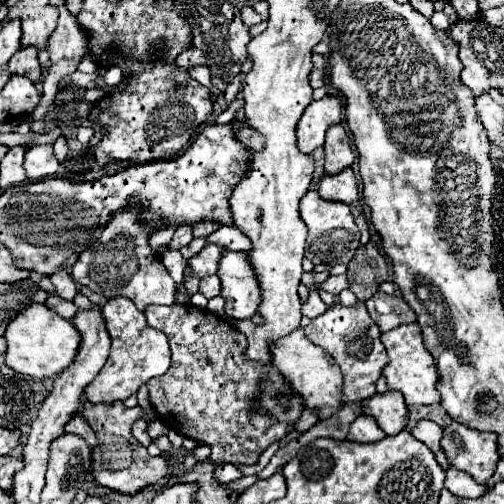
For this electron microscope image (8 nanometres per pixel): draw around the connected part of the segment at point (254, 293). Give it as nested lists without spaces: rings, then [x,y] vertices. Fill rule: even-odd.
[[[224,249],[224,255],[222,255],[220,267],[218,267],[218,277],[222,281],[222,297],[226,301],[224,313],[232,319],[252,319],[260,305],[260,291],[258,291],[258,283],[252,273],[252,267],[246,261],[246,253]]]

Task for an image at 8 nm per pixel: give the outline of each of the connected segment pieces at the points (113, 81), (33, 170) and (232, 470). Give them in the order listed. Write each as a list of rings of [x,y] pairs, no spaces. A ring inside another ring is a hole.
[[[117,65],[108,68],[102,78],[108,86],[118,86],[124,81],[122,70]]]
[[[34,145],[28,147],[24,169],[30,181],[40,181],[46,175],[54,175],[60,167],[60,161],[54,155],[52,145]]]
[[[226,463],[226,465],[218,465],[218,467],[216,467],[214,477],[216,477],[216,481],[218,481],[218,483],[232,483],[232,481],[240,479],[240,477],[242,477],[242,473],[240,473],[240,469],[238,469],[236,465]]]

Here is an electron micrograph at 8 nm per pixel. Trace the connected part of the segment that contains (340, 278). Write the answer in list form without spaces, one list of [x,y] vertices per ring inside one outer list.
[[[330,275],[322,285],[320,285],[320,291],[328,291],[328,293],[332,293],[334,297],[342,291],[342,289],[346,289],[348,287],[348,281],[346,281],[346,277],[344,275]]]

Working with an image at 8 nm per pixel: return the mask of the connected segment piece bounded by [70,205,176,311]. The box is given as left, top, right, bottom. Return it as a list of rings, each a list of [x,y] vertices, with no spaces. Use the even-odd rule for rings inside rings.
[[[132,205],[132,209],[120,209],[120,213],[114,213],[98,241],[78,255],[78,261],[72,265],[70,275],[80,285],[86,285],[88,289],[104,295],[106,299],[122,295],[132,299],[134,305],[144,311],[152,303],[172,305],[176,295],[176,283],[162,265],[160,253],[154,251],[148,243],[150,237],[160,229],[166,229],[166,225],[144,225],[142,217],[138,217],[140,211],[140,205]]]

